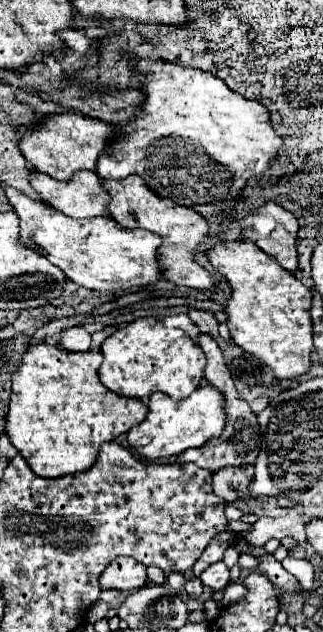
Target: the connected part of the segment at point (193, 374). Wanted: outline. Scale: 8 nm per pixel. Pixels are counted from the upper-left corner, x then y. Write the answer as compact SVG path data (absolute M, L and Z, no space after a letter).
M189 316L139 318L111 334L103 344L105 356L99 368L99 380L115 394L129 398L149 398L153 392L165 392L173 400L187 398L203 378L205 354L199 346L199 328Z

